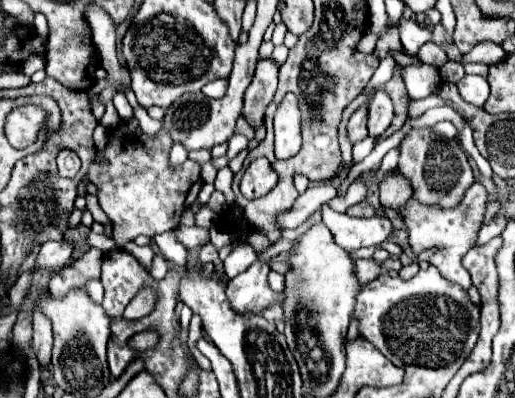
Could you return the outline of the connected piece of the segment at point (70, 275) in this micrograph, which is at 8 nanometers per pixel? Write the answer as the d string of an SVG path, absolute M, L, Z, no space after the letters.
M90 248L72 266L62 268L50 280L50 292L54 298L64 298L72 288L84 288L90 280L100 280L100 266L104 254L98 248Z

